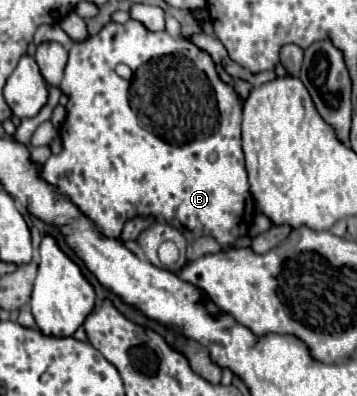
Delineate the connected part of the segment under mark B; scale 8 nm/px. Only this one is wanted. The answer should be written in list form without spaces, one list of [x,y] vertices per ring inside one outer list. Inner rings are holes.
[[[133,19],[123,25],[107,23],[97,35],[73,43],[61,91],[69,97],[65,105],[67,117],[59,129],[63,151],[45,161],[43,179],[51,181],[51,185],[59,185],[107,237],[121,235],[123,241],[137,239],[139,233],[149,227],[149,219],[145,217],[165,219],[171,227],[179,229],[187,241],[207,235],[219,245],[231,245],[239,233],[247,235],[255,214],[255,202],[249,193],[241,155],[243,99],[231,85],[219,79],[209,53],[183,37],[171,37],[167,31],[153,33]],[[119,63],[137,67],[131,81],[115,73]]]

